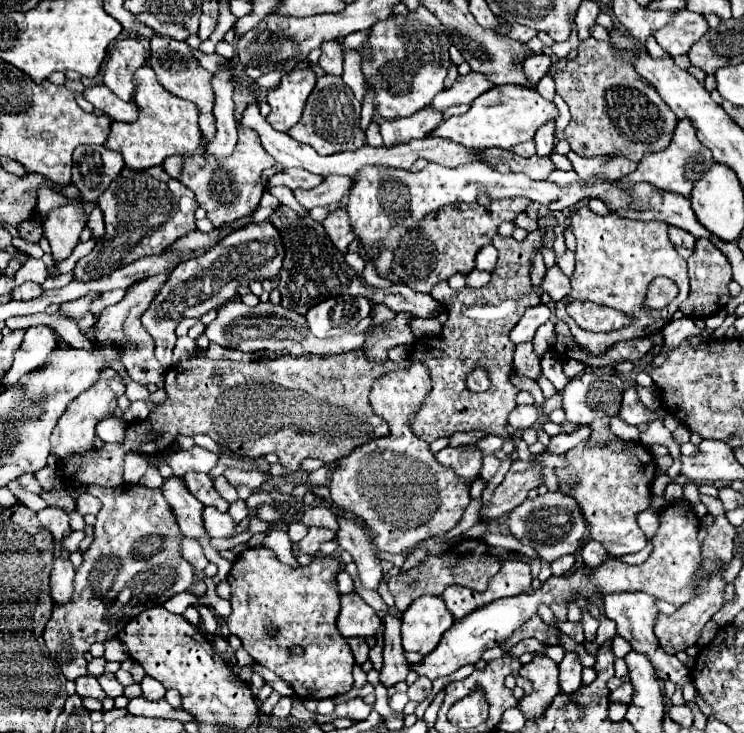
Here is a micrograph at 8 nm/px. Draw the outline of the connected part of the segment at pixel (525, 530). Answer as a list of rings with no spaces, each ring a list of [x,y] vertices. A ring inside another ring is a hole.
[[[546,492],[544,496],[522,502],[506,516],[504,524],[514,538],[518,538],[524,546],[536,550],[536,554],[546,562],[554,562],[566,554],[574,554],[582,546],[582,538],[586,534],[586,522],[576,500],[562,492]]]

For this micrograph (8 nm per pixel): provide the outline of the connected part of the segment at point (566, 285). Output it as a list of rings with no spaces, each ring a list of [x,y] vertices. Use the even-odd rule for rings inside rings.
[[[554,264],[552,268],[546,270],[544,278],[542,278],[542,290],[556,302],[562,300],[568,292],[570,292],[570,282],[568,276]]]

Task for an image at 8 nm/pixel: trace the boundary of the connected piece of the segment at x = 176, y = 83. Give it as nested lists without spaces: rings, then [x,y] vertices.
[[[152,36],[150,38],[150,66],[158,74],[158,82],[162,84],[164,90],[196,104],[198,114],[200,114],[200,130],[208,140],[212,140],[212,136],[216,132],[214,130],[214,114],[212,114],[212,108],[214,108],[214,94],[212,94],[212,84],[210,84],[212,74],[208,74],[208,70],[204,70],[200,66],[200,62],[192,56],[190,46],[186,42],[178,42],[172,38]]]

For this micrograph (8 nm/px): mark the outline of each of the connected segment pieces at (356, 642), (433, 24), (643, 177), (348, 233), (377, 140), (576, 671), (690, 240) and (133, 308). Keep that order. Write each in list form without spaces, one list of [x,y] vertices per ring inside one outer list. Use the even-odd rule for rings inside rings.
[[[350,638],[348,644],[350,644],[350,650],[352,650],[356,662],[364,664],[368,660],[368,650],[370,650],[368,644],[366,644],[366,640],[364,638]]]
[[[418,6],[408,14],[390,14],[388,20],[370,26],[368,40],[358,52],[362,54],[364,80],[374,90],[374,108],[380,118],[394,120],[414,114],[444,90],[448,50],[442,50],[442,60],[438,60],[438,34],[430,32],[440,28],[444,28],[442,22],[424,6]]]
[[[688,118],[678,120],[676,130],[672,134],[672,142],[666,150],[658,152],[658,154],[644,154],[644,158],[640,160],[638,168],[634,172],[630,172],[626,178],[622,180],[614,180],[620,182],[620,186],[626,190],[630,186],[634,186],[636,182],[650,182],[652,186],[658,186],[660,190],[668,190],[668,192],[676,192],[682,196],[690,196],[694,182],[700,178],[702,172],[708,172],[712,166],[712,152],[700,144],[700,140],[694,134],[694,126],[692,122],[688,122]]]
[[[342,206],[342,208],[332,210],[328,214],[328,218],[324,220],[324,228],[326,228],[330,240],[334,242],[334,246],[346,254],[348,252],[348,244],[356,238],[356,234],[352,234],[352,226],[348,226],[346,208]]]
[[[376,122],[370,124],[370,128],[366,130],[366,144],[370,144],[373,147],[379,147],[384,145],[384,140],[380,136],[380,126]]]
[[[566,652],[564,660],[558,664],[560,670],[560,692],[574,694],[582,686],[582,664],[574,652]]]
[[[674,226],[668,228],[668,238],[674,246],[684,246],[684,248],[690,248],[690,250],[694,248],[694,242],[696,242],[696,238],[692,234],[688,234],[686,230],[674,228]]]
[[[168,268],[162,274],[154,274],[152,278],[144,278],[136,284],[132,284],[126,292],[126,296],[122,298],[122,302],[108,306],[100,316],[98,316],[98,328],[96,328],[96,338],[98,340],[116,340],[122,350],[120,350],[120,360],[124,362],[128,376],[134,382],[140,384],[158,384],[166,370],[160,366],[160,362],[154,358],[154,342],[152,336],[144,330],[142,322],[140,322],[140,314],[144,314],[144,310],[148,310],[148,302],[152,302],[152,296],[156,296],[156,290],[160,290],[160,286],[164,284],[164,278],[168,278],[168,274],[172,272],[172,268]]]

